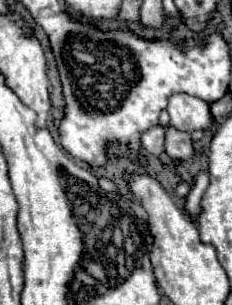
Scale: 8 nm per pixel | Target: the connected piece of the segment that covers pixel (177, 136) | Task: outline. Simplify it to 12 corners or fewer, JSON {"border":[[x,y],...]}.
{"border":[[166,130],[166,154],[178,160],[194,156],[188,132]]}

